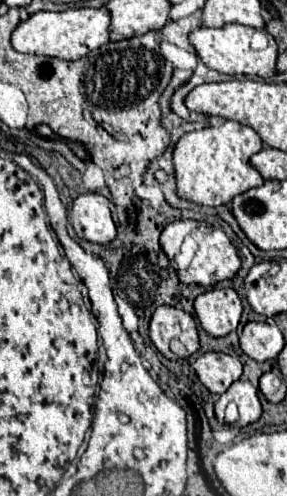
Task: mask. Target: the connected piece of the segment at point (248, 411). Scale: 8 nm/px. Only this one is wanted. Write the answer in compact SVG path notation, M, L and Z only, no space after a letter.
M238 379L236 383L230 385L230 389L222 394L216 401L214 412L217 420L224 423L224 411L226 407L234 403L238 407L238 421L234 425L244 427L260 419L262 415L262 405L258 399L258 389L248 381L248 379Z

